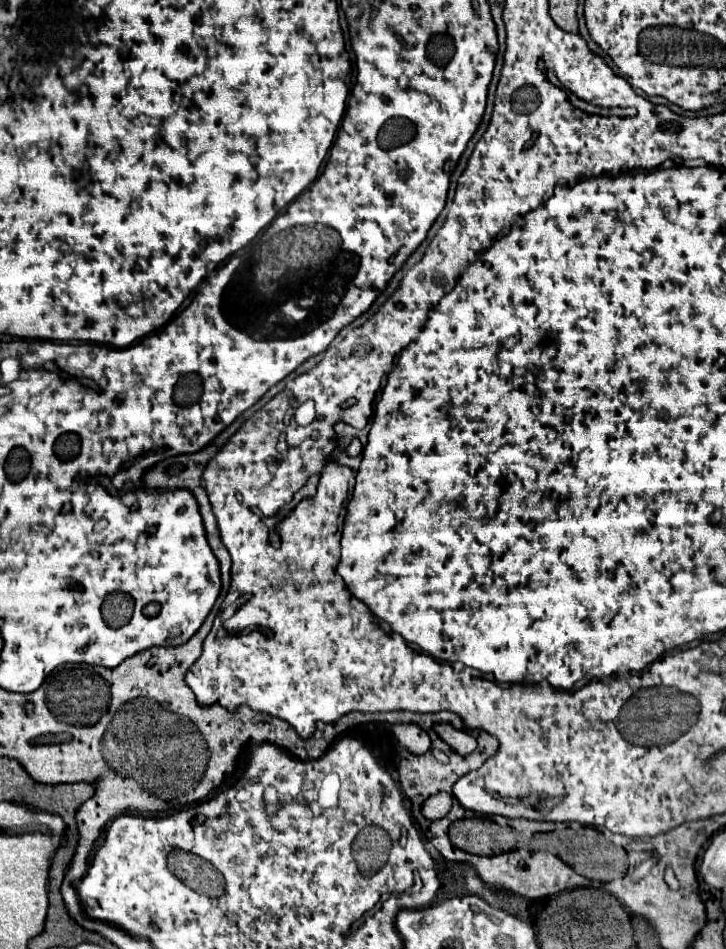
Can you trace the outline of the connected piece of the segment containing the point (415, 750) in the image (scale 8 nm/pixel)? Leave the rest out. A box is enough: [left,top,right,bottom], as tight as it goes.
[391,724,431,756]

